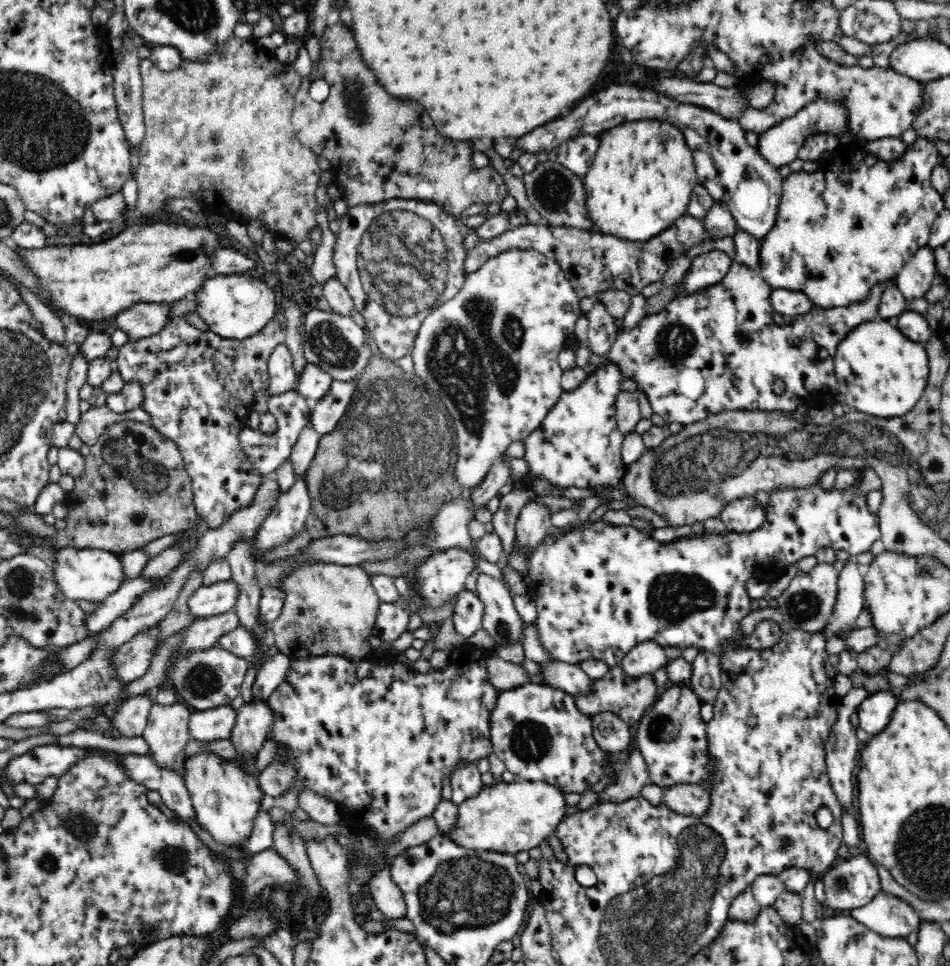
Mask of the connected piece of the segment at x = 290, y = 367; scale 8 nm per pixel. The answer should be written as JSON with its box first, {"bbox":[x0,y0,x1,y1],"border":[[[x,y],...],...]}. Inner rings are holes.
{"bbox":[267,344,297,394],"border":[[[286,344],[276,346],[267,360],[269,374],[268,389],[272,394],[283,393],[297,388],[296,369],[290,349]]]}

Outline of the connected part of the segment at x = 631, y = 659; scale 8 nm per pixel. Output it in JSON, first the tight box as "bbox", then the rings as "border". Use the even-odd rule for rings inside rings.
{"bbox":[621,642,669,678],"border":[[[642,642],[625,655],[621,660],[621,668],[628,677],[638,678],[644,674],[654,675],[662,666],[669,663],[664,647],[655,642]]]}

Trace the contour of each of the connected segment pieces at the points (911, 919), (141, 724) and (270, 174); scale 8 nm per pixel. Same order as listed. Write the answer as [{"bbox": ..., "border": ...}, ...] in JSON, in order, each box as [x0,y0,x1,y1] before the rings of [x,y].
[{"bbox":[849,892,922,938],"border":[[[883,892],[874,896],[872,902],[849,913],[873,932],[888,938],[907,938],[922,922],[909,904]]]},{"bbox":[111,695,152,737],"border":[[[145,695],[128,698],[115,710],[111,724],[120,736],[140,737],[147,728],[150,705],[152,701]]]},{"bbox":[134,37,322,243],"border":[[[235,37],[228,42],[228,46],[218,52],[220,58],[212,58],[206,64],[199,64],[199,62],[189,62],[183,60],[178,68],[172,72],[162,72],[159,68],[154,66],[154,63],[148,58],[140,60],[140,74],[143,80],[144,96],[144,121],[146,121],[146,138],[142,142],[139,151],[139,166],[134,175],[137,184],[137,194],[139,212],[141,212],[143,220],[159,221],[162,215],[167,215],[173,220],[177,215],[170,215],[170,213],[158,213],[158,204],[164,204],[170,198],[190,198],[196,200],[200,205],[207,206],[207,209],[213,213],[214,216],[221,220],[233,217],[237,221],[248,225],[251,219],[262,220],[264,226],[269,231],[277,236],[281,236],[296,243],[308,240],[310,232],[318,230],[320,224],[316,220],[317,202],[315,193],[319,188],[322,170],[318,167],[318,155],[314,150],[302,144],[296,138],[293,124],[291,123],[291,112],[295,105],[295,92],[300,86],[302,76],[295,70],[293,65],[282,63],[278,61],[275,53],[260,47],[256,41],[242,39]]]}]

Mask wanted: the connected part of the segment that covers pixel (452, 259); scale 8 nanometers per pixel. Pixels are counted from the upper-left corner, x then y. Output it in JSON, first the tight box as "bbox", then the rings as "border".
{"bbox":[333,199,471,362],"border":[[[394,199],[376,204],[352,206],[349,207],[348,212],[340,216],[338,220],[340,220],[340,232],[335,235],[336,242],[333,255],[333,261],[336,268],[336,278],[342,282],[342,284],[348,289],[348,292],[350,292],[355,308],[364,318],[365,325],[370,331],[370,334],[372,334],[372,338],[374,338],[374,342],[377,344],[380,352],[382,352],[382,354],[391,361],[397,362],[403,356],[411,354],[418,329],[429,312],[456,296],[458,291],[462,288],[462,285],[465,283],[466,276],[462,272],[462,265],[464,258],[466,258],[466,249],[464,248],[463,241],[471,230],[463,221],[459,220],[459,218],[443,212],[437,205],[426,203],[425,201],[414,200],[404,201]]]}

